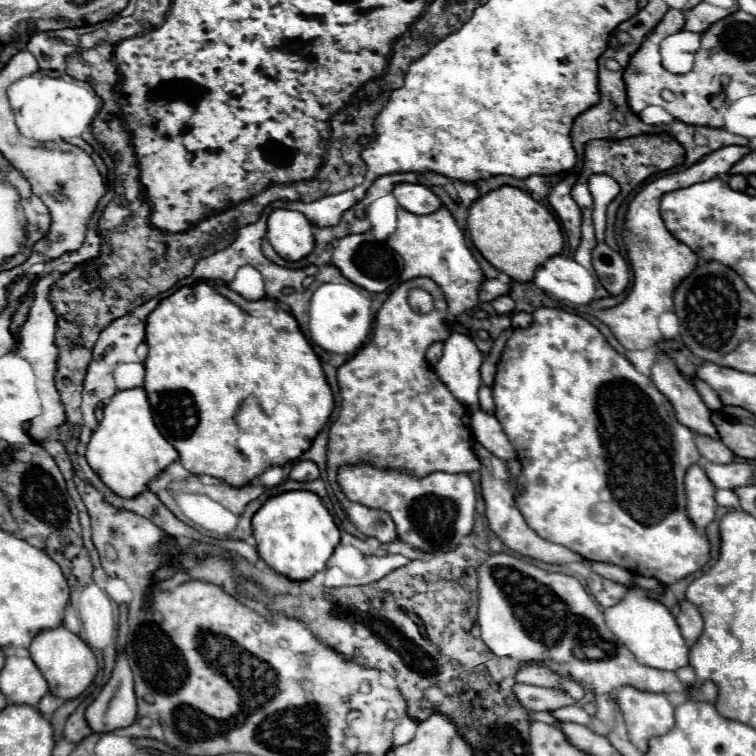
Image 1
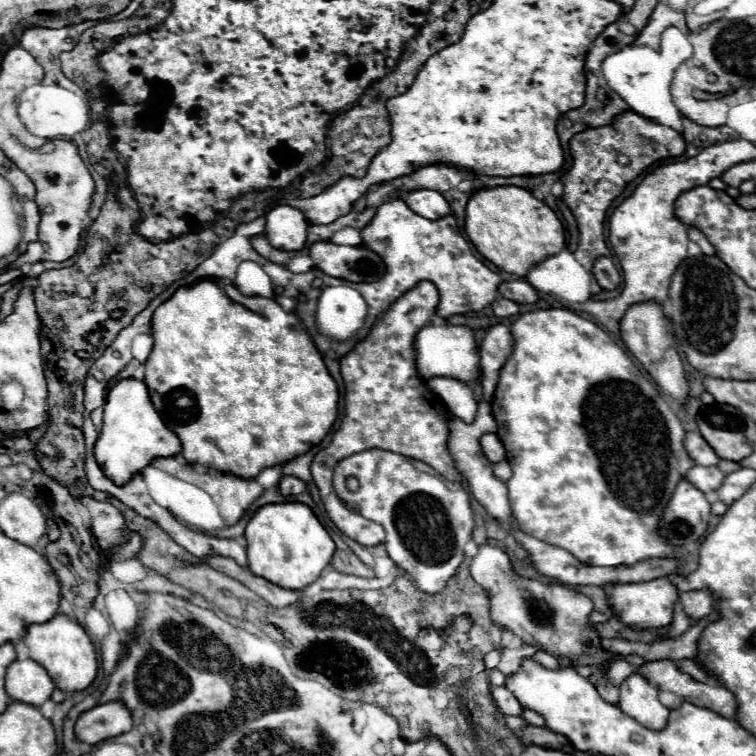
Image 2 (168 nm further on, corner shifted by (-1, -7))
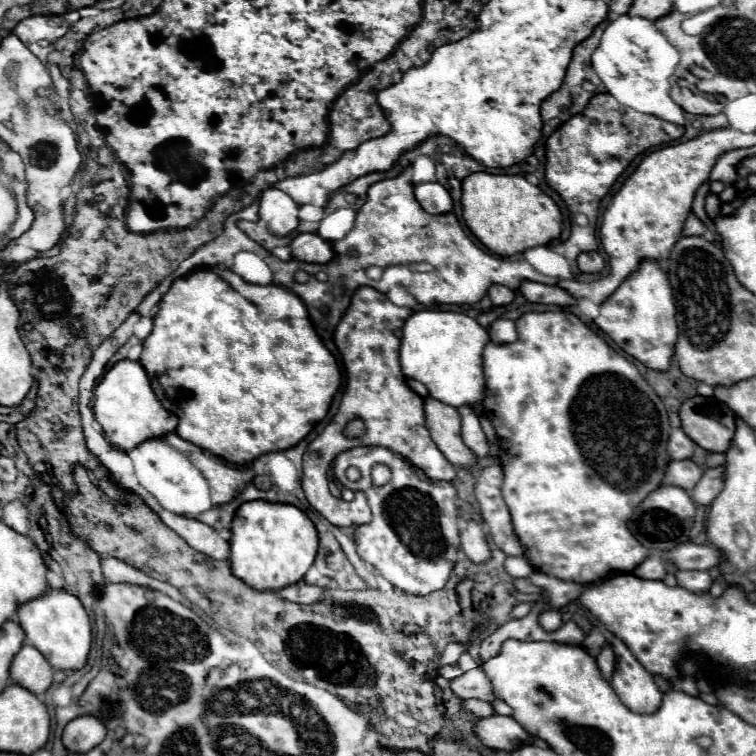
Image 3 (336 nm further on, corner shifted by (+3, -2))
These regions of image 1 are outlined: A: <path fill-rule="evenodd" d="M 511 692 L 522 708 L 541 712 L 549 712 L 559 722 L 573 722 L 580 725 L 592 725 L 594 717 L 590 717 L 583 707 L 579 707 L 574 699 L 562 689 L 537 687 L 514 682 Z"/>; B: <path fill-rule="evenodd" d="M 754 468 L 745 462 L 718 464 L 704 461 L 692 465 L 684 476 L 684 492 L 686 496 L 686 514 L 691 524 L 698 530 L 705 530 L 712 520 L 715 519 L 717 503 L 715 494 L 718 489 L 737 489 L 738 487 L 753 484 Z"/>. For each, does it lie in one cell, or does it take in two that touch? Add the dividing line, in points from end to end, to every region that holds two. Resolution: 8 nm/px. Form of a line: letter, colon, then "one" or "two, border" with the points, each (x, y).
A: two, border (575, 703), (558, 706), (548, 711)
B: two, border (702, 463), (701, 469), (716, 490)

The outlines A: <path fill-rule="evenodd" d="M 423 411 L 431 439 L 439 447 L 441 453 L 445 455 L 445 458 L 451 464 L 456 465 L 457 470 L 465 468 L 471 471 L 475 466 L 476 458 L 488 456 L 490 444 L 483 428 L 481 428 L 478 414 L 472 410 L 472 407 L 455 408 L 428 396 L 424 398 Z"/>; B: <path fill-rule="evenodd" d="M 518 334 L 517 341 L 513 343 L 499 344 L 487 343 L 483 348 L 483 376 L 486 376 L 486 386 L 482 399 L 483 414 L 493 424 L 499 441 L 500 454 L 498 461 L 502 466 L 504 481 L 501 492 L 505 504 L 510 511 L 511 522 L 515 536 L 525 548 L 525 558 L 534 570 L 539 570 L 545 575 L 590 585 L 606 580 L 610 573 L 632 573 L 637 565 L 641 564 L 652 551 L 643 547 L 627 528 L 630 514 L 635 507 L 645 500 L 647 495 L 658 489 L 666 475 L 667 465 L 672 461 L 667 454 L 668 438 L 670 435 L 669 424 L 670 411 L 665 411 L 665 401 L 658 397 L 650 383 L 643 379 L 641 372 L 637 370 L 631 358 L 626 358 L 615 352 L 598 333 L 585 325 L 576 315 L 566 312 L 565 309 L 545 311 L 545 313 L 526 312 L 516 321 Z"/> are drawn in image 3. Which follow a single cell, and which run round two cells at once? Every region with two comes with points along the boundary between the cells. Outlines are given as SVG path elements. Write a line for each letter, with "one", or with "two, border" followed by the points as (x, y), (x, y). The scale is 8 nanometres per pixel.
A: two, border (458, 408), (457, 412), (461, 421), (458, 429), (459, 436), (476, 457)
B: one

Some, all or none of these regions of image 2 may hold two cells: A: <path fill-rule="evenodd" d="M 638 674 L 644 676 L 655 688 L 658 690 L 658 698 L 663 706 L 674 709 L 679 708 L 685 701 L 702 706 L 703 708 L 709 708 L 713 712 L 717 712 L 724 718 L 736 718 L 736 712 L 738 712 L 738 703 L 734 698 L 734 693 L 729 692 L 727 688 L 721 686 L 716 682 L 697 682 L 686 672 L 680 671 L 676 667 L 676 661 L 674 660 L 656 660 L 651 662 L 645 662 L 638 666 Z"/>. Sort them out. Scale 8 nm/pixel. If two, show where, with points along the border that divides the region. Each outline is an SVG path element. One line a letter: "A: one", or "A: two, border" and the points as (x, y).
A: one

